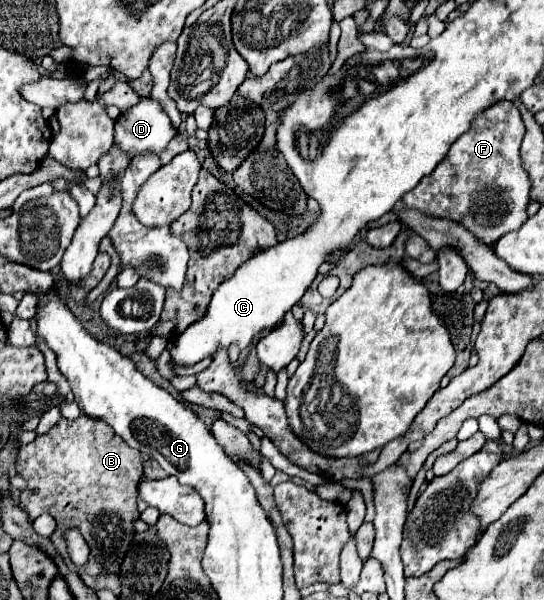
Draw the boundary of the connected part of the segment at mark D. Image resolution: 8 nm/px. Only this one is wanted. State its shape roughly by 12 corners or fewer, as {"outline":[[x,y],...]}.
{"outline":[[152,97],[116,119],[114,145],[160,155],[178,129]]}

